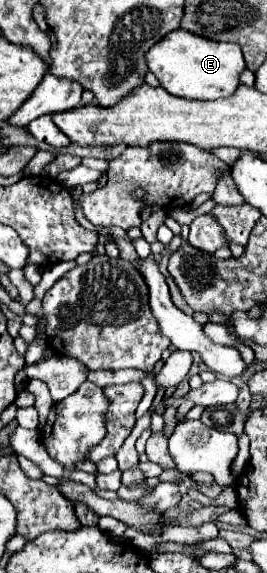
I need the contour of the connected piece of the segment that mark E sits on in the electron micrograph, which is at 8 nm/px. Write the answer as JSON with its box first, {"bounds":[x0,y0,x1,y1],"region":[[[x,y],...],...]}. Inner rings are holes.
{"bounds":[148,28,246,100],"region":[[[180,28],[150,48],[148,68],[160,80],[160,86],[172,96],[188,100],[218,100],[236,92],[240,86],[240,74],[246,70],[246,64],[238,44],[214,42]]]}

